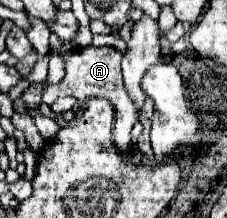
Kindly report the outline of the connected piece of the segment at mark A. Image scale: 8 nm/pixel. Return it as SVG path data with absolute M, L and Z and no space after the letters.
M85 46L85 48L75 48L73 54L65 60L65 78L59 84L47 86L43 92L43 102L53 104L61 96L73 96L79 102L85 102L87 98L107 98L115 106L115 128L113 128L113 138L119 150L125 154L131 150L131 128L137 122L139 108L131 100L131 96L125 90L123 84L123 74L121 74L121 60L123 54L111 46Z

